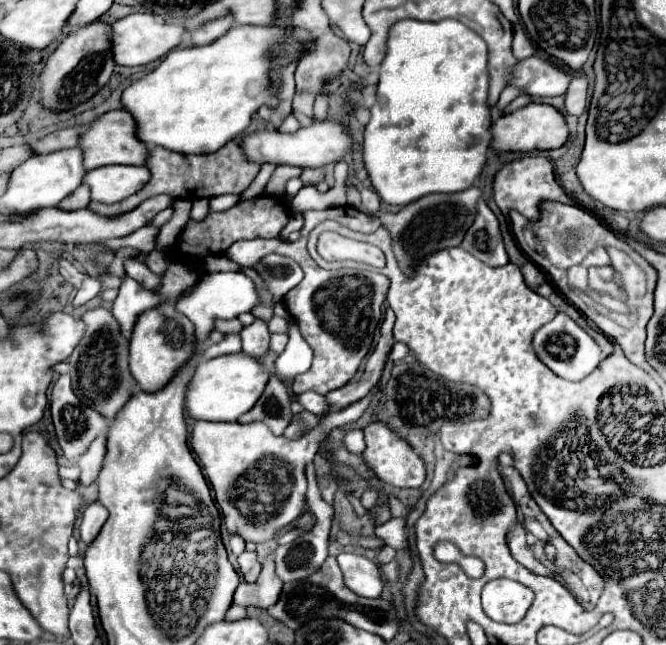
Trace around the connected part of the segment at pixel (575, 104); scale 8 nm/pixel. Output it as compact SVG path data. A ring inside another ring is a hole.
M576 75L568 87L568 93L566 93L566 111L570 115L580 117L588 107L588 99L590 99L588 79L584 75Z

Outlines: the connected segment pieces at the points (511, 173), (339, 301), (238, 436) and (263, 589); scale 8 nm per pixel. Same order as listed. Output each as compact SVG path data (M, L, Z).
M520 157L516 161L506 163L494 177L494 201L504 215L510 209L516 209L524 217L528 217L530 221L536 221L536 217L540 215L538 203L544 199L552 199L552 201L560 201L560 203L572 203L572 199L556 183L552 163L546 157Z
M350 205L332 207L332 209L324 209L324 211L306 211L304 217L306 217L306 223L302 227L302 237L296 243L280 241L280 239L236 241L226 251L226 257L240 263L242 267L246 267L246 263L252 263L252 265L258 263L268 253L280 253L280 255L286 255L286 257L292 257L294 261L298 261L298 265L304 271L304 279L300 281L300 285L296 289L290 289L284 295L284 299L286 299L284 305L286 305L288 313L292 313L306 343L314 349L314 361L312 361L310 371L306 371L294 379L294 393L300 395L304 391L314 391L314 393L326 395L332 389L346 385L356 375L360 361L368 353L374 331L382 319L382 303L386 299L388 279L384 275L372 273L372 271L356 271L356 269L326 271L326 269L318 267L316 261L306 251L306 241L308 241L310 231L326 219L340 221L342 225L346 225L350 229L364 229L364 233L372 233L374 229L378 229L380 221L376 221L374 217L354 209Z
M368 395L340 411L322 417L308 435L298 441L276 437L264 423L214 423L198 421L192 431L192 449L204 465L204 473L214 489L216 503L224 515L230 533L242 533L244 539L260 543L274 537L284 525L294 521L306 509L304 465L314 459L326 437L342 427L356 423L370 407L374 395Z
M268 555L262 561L262 571L260 571L258 581L254 585L238 585L238 589L234 593L234 603L244 605L244 607L256 605L256 607L264 607L264 609L274 605L282 591L282 581L278 579L274 569L276 569L274 557Z

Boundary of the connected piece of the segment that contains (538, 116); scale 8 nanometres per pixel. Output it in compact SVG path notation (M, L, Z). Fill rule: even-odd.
M530 103L518 111L514 111L512 115L504 115L500 117L494 125L492 125L492 147L496 151L522 151L528 153L532 149L558 149L568 141L568 125L564 115L552 107L552 105L544 105L544 103Z

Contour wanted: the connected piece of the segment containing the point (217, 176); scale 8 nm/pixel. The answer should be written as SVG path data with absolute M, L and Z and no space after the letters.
M228 141L228 145L224 145L216 153L208 153L208 155L182 155L182 153L168 151L164 147L152 147L146 167L152 171L152 179L148 181L148 185L144 189L140 189L138 193L130 195L124 201L118 201L116 205L92 201L88 207L100 215L122 215L122 213L128 213L134 207L138 207L144 199L150 199L158 193L170 193L172 197L190 199L190 201L200 199L200 197L224 195L224 193L242 193L244 189L248 189L248 185L254 181L254 177L260 171L260 163L250 161L236 141Z

